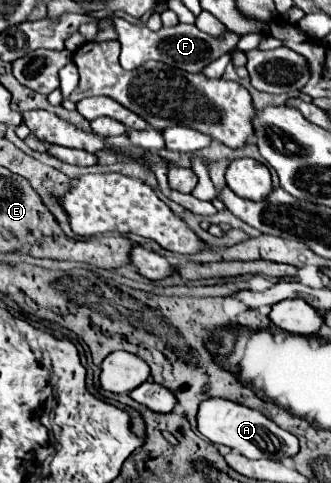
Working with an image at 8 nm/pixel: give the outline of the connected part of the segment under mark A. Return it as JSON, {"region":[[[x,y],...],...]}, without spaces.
{"region":[[[209,398],[201,402],[199,412],[197,412],[197,430],[211,442],[223,444],[233,448],[235,452],[243,454],[245,458],[269,458],[269,460],[283,460],[293,458],[299,452],[299,440],[279,428],[275,422],[271,422],[265,414],[259,410],[251,410],[243,404],[237,402],[227,402],[223,398]]]}

